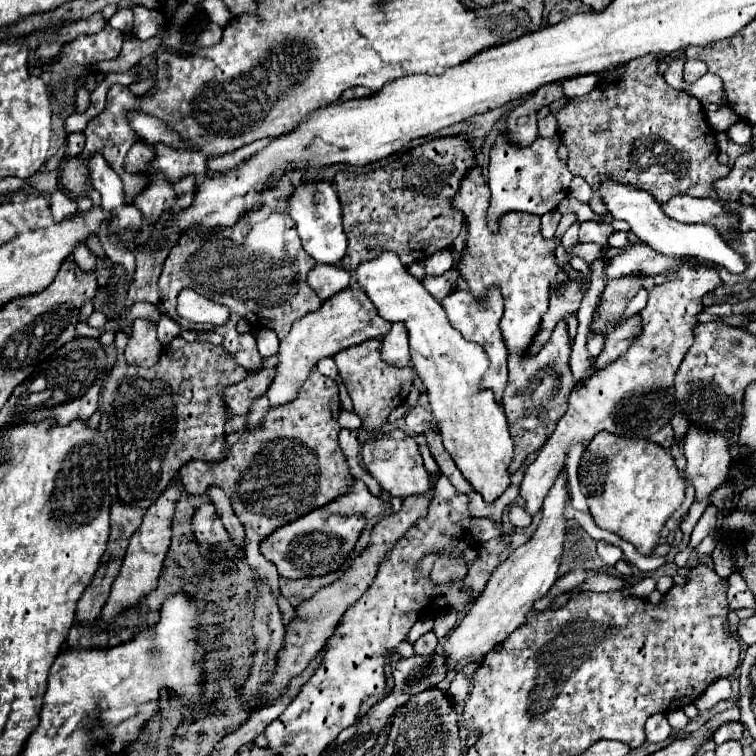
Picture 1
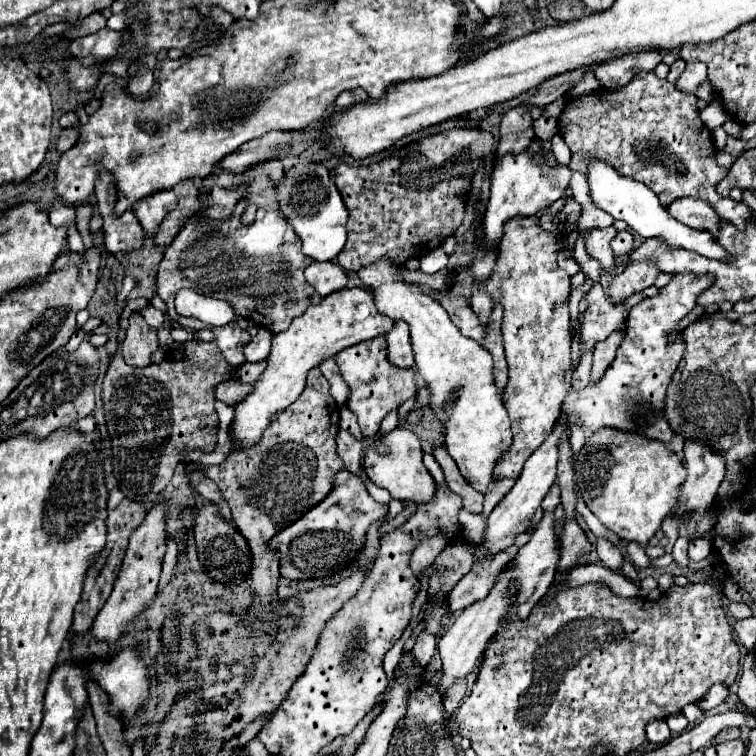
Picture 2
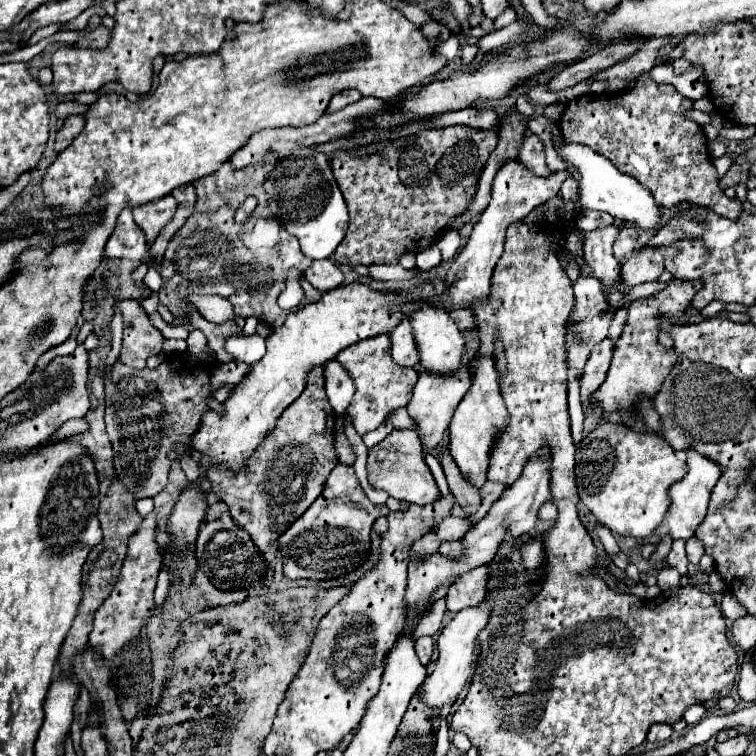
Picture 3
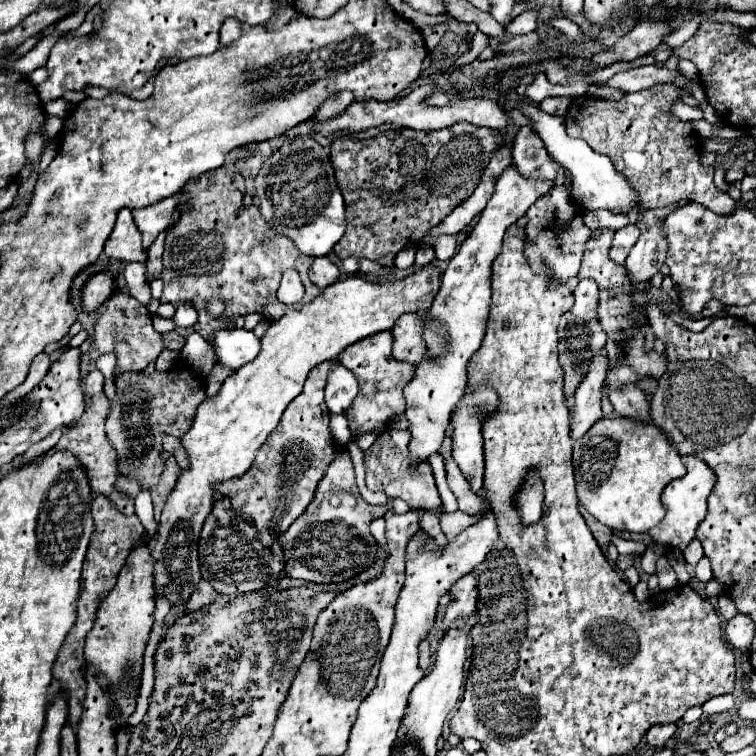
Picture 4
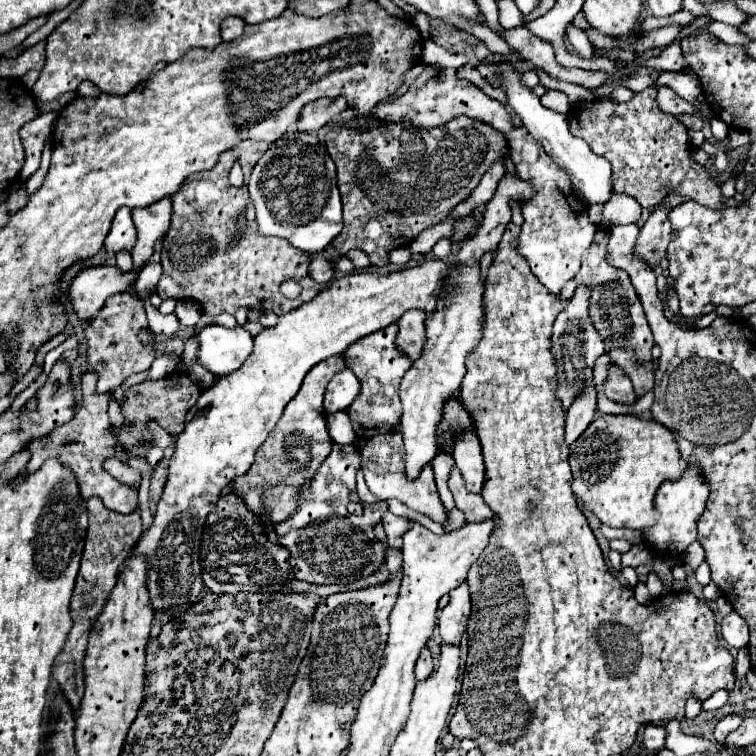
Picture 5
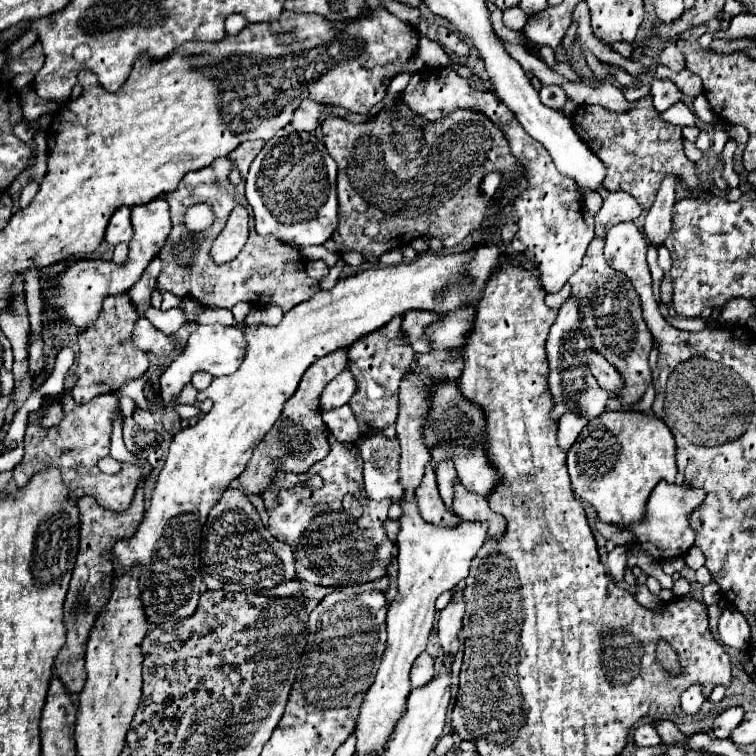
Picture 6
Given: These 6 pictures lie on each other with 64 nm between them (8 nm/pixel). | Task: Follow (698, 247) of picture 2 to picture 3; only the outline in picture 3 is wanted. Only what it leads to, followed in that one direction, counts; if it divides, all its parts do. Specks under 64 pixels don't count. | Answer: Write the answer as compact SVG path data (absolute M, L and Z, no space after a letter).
M558 122L550 124L550 134L552 134L552 140L558 144L560 158L564 162L568 162L572 168L576 168L576 172L580 174L580 182L578 182L578 204L580 204L580 208L608 212L614 218L638 224L642 230L652 230L658 224L660 210L654 204L650 192L642 184L632 180L632 176L616 170L608 158L604 158L602 154L596 154L588 146L576 144L576 142L566 142L562 132L560 132Z

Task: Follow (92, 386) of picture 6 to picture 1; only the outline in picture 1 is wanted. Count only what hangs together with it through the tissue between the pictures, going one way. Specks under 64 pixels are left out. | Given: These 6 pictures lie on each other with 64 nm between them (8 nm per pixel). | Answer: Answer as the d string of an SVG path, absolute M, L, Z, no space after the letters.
M136 318L132 324L132 332L126 346L126 362L134 366L154 366L162 346L156 338L156 326L144 318Z

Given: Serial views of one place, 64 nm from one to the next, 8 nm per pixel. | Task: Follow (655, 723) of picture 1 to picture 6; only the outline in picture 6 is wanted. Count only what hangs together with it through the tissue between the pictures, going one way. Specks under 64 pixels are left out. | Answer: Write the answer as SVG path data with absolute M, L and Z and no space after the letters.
M644 724L634 730L634 742L638 746L652 746L652 744L660 744L660 736L652 724Z

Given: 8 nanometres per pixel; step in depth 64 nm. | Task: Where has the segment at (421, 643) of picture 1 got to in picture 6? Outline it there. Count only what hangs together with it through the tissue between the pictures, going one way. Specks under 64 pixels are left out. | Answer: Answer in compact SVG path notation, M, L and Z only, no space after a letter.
M422 652L422 654L416 658L416 662L414 662L414 666L412 666L412 672L410 672L412 688L424 686L424 684L428 684L432 678L434 678L434 660L432 660L426 652Z

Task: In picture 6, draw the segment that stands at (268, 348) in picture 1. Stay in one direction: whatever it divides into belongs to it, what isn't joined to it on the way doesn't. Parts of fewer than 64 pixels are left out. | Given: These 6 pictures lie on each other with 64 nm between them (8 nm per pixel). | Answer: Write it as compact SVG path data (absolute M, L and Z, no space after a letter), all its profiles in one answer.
M214 324L214 326L200 326L194 334L190 334L186 348L180 352L180 356L176 360L172 360L170 366L164 368L164 372L160 374L160 392L162 392L162 402L166 402L166 406L174 408L178 412L178 416L182 420L192 420L200 414L200 408L196 406L184 406L178 404L178 396L182 392L182 388L186 384L190 384L190 378L194 372L204 370L212 376L224 376L224 374L232 374L238 370L240 360L244 358L244 336L242 330L236 326L222 326L222 324Z

